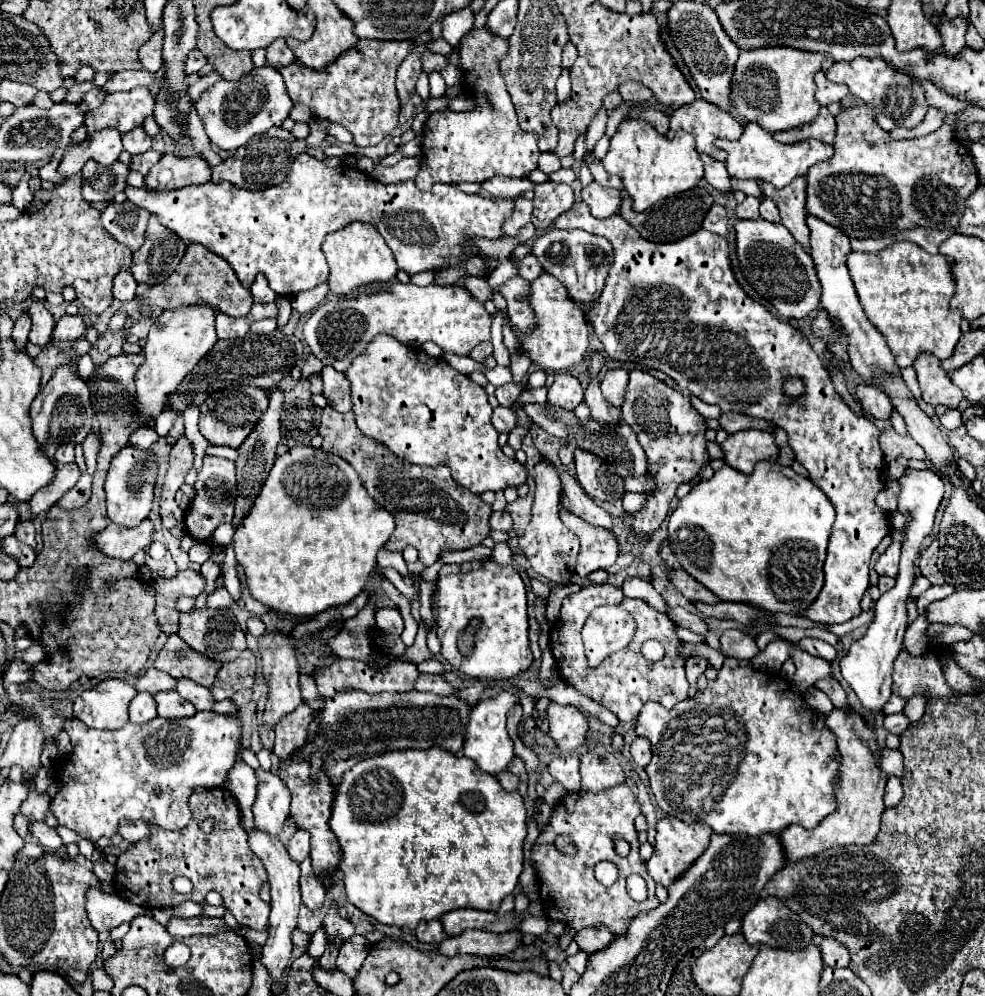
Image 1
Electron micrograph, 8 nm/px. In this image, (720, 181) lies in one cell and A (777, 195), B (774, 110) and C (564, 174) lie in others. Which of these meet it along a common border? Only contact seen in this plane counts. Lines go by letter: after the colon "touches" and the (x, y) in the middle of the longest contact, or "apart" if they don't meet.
A: apart
B: apart
C: apart

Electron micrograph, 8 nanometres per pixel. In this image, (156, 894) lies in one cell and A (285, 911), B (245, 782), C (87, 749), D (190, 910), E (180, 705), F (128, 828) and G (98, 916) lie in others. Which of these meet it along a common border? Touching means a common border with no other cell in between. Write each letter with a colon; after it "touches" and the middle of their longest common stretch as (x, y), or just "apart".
A: touches (257, 857)
B: touches (234, 798)
C: touches (169, 829)
D: touches (187, 900)
E: apart
F: touches (145, 838)
G: touches (125, 898)

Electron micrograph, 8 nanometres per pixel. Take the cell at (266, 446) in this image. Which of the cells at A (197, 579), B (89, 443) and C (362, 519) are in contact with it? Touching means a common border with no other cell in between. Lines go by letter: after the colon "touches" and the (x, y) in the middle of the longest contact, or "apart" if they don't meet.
A: apart
B: apart
C: touches (258, 493)

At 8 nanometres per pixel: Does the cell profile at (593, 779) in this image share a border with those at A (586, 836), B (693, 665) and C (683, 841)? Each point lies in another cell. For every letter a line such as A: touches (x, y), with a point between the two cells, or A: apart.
A: touches (603, 791)
B: apart
C: apart

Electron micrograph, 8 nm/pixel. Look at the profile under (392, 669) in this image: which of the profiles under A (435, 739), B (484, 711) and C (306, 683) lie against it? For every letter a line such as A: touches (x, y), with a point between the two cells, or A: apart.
A: touches (382, 692)
B: apart
C: touches (316, 685)

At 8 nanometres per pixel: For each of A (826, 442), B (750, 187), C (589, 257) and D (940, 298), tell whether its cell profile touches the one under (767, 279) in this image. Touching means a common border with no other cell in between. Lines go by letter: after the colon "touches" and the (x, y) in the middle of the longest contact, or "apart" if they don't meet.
A: touches (783, 318)
B: apart
C: apart
D: apart

